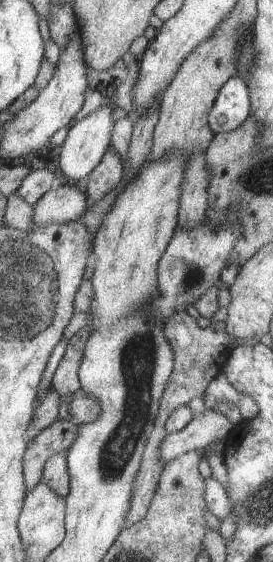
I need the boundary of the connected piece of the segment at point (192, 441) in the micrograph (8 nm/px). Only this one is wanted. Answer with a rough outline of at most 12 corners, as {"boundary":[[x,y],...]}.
{"boundary":[[214,409],[162,443],[168,465],[190,451],[232,441],[235,424]]}

